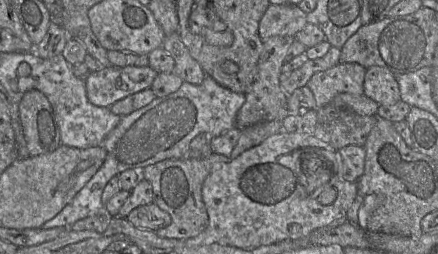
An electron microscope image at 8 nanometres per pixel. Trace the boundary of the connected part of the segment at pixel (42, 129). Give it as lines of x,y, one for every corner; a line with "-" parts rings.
26,92
19,103
19,116
30,157
53,152
61,145
58,122
43,93

